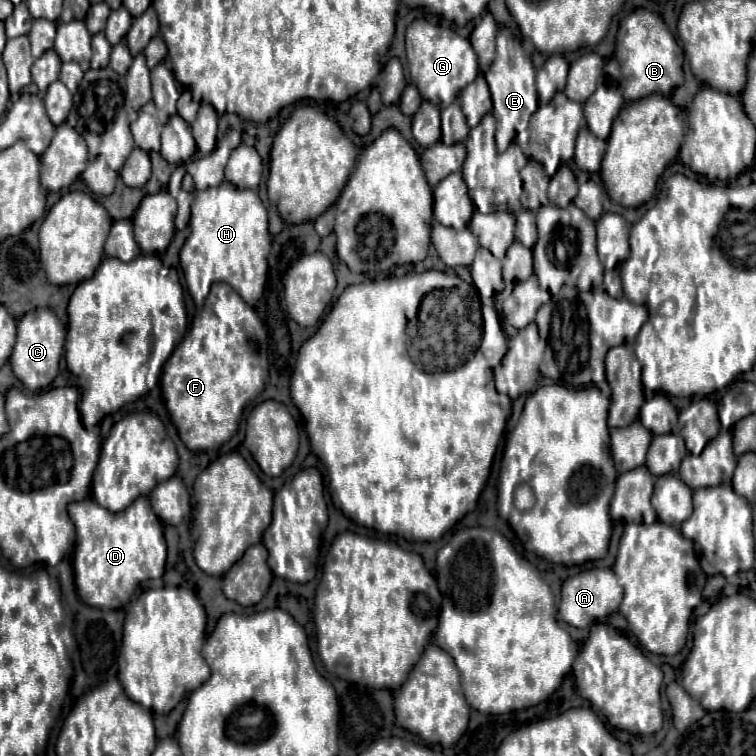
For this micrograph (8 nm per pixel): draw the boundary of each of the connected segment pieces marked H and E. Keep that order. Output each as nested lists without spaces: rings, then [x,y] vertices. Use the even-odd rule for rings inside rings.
[[[222,182],[220,186],[198,192],[192,204],[190,230],[190,240],[186,242],[186,248],[180,250],[180,264],[186,276],[188,292],[194,298],[196,306],[202,308],[204,298],[215,282],[229,284],[246,304],[254,306],[264,292],[268,274],[267,258],[272,246],[272,238],[268,232],[268,214],[258,192],[250,188],[240,190],[230,182]],[[190,246],[202,246],[200,250],[204,250],[204,258],[212,262],[198,262],[194,252],[188,252]]]
[[[502,28],[496,36],[496,56],[490,70],[484,74],[492,92],[494,102],[494,118],[496,118],[496,144],[498,150],[506,150],[510,142],[516,138],[516,130],[525,130],[532,114],[538,108],[536,94],[536,68],[531,58],[522,48],[518,40],[508,28]]]

